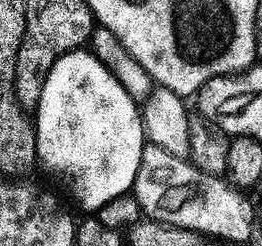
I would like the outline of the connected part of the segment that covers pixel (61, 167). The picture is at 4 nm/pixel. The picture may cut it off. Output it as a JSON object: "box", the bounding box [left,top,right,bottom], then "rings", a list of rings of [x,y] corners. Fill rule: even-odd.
{"box":[36,52,148,211],"rings":[[[93,52],[65,53],[46,76],[42,101],[36,110],[38,155],[41,164],[66,177],[74,188],[74,197],[86,209],[101,211],[113,201],[125,198],[133,190],[141,169],[141,156],[148,144],[146,126],[142,124],[140,105],[129,91],[114,78]]]}

